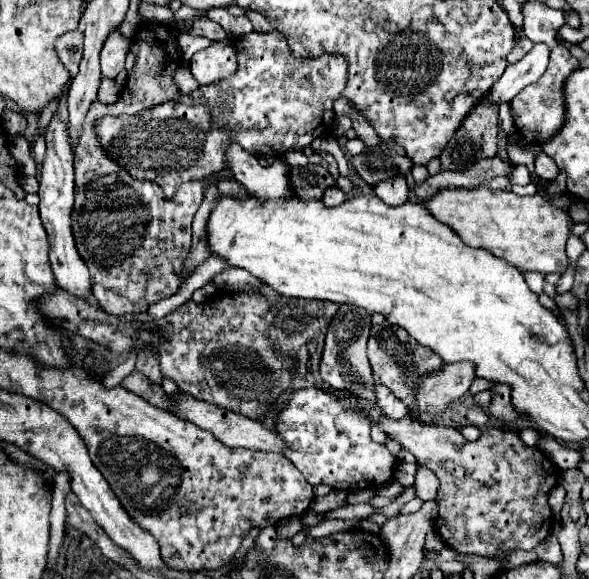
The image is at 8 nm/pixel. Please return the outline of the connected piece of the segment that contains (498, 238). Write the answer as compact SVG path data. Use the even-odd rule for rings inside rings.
M488 187L446 189L428 201L428 211L454 229L466 245L486 249L522 273L538 271L544 275L562 275L570 265L570 259L566 257L570 215L566 209L554 207L540 193L520 197L512 191L488 191Z

